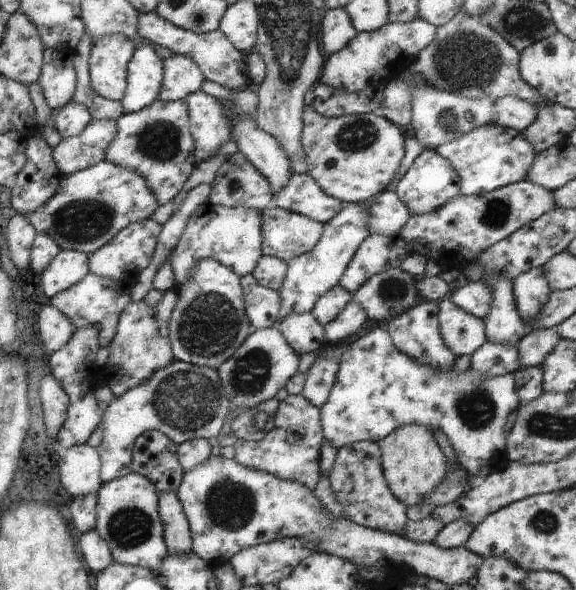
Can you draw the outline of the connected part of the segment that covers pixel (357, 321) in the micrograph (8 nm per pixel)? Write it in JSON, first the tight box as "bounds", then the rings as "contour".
{"bounds":[323,299,366,345],"contour":[[[351,299],[329,324],[323,325],[325,345],[338,344],[342,339],[354,335],[366,319],[365,311]]]}

